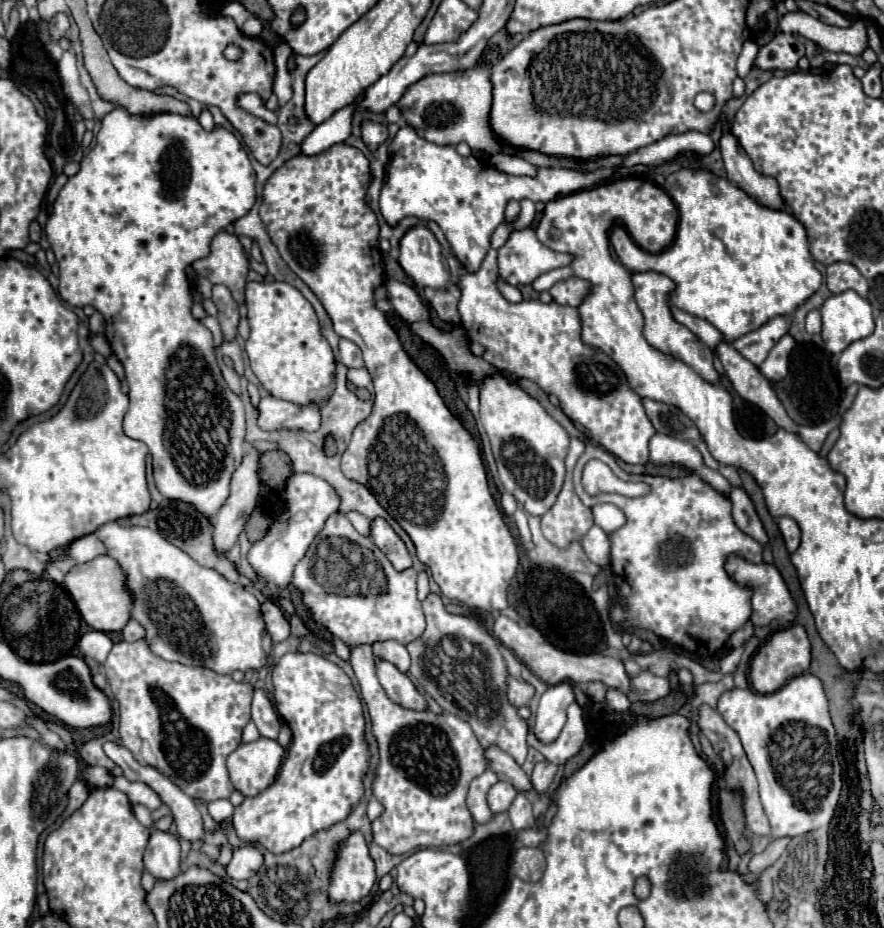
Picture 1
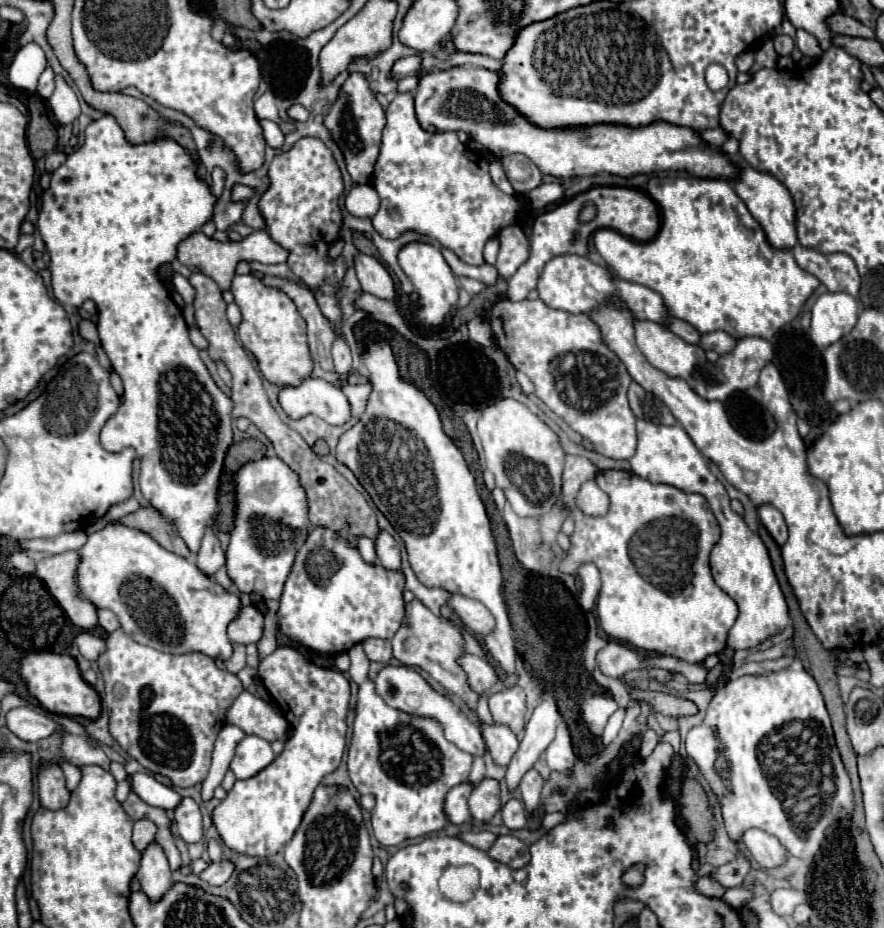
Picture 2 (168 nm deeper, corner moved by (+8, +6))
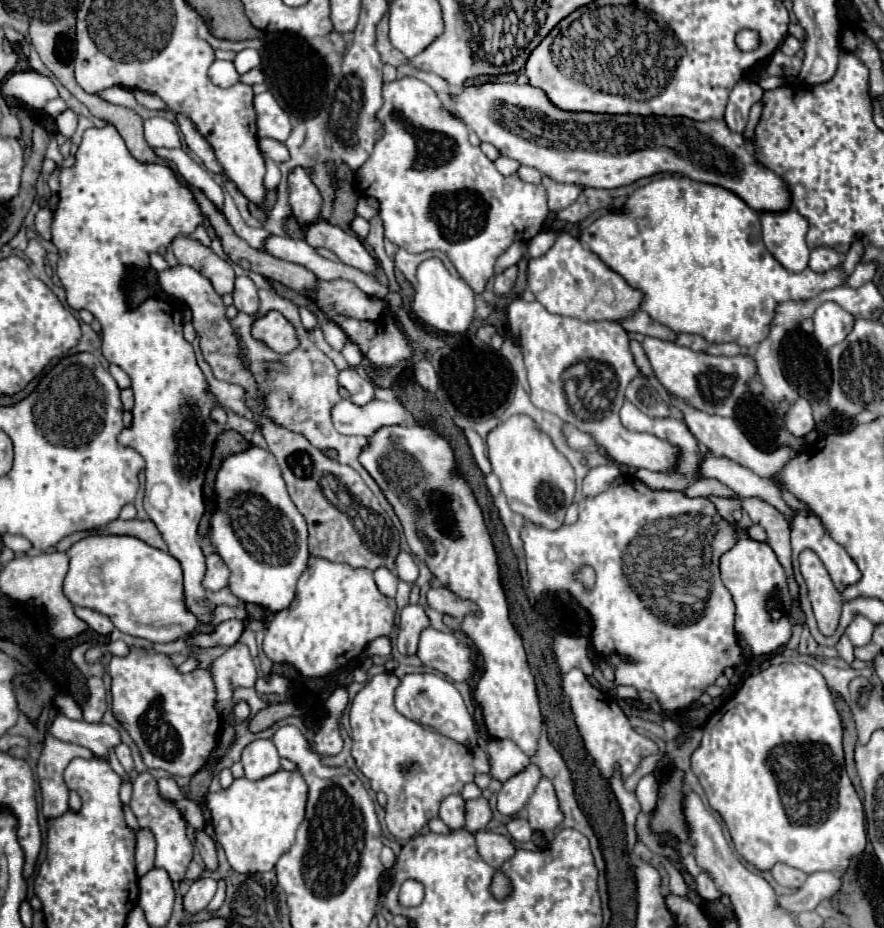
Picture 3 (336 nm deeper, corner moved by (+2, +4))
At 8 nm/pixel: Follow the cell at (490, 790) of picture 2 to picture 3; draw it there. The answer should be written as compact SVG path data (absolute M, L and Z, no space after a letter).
M476 798L476 800L468 800L466 802L466 830L476 834L478 830L484 830L486 824L490 822L492 812L490 806L484 798Z

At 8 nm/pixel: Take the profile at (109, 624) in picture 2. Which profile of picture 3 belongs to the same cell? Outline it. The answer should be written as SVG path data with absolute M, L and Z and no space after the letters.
M74 606L74 614L84 620L92 630L96 630L98 634L110 634L114 630L114 624L110 622L110 618L90 610L90 608L80 608L80 606Z

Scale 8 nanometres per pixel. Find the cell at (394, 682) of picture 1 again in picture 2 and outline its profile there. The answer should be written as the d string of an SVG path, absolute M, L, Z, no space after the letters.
M384 666L376 678L376 692L378 696L392 708L408 712L408 714L416 714L416 716L428 716L428 718L436 718L442 726L444 726L444 734L450 742L454 742L460 750L472 754L472 756L484 756L486 754L486 746L484 746L484 738L480 734L480 730L474 726L472 720L468 720L458 706L454 706L452 700L440 696L436 690L432 690L428 686L428 682L412 668L408 666Z

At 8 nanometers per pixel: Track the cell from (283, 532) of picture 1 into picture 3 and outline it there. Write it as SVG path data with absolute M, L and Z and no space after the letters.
M248 446L244 452L230 454L216 474L214 494L216 508L212 512L208 538L214 546L214 552L232 572L228 588L244 604L258 604L268 612L280 612L288 608L296 596L296 582L308 564L308 530L304 516L294 508L294 502L286 492L278 462L268 450L258 446Z

